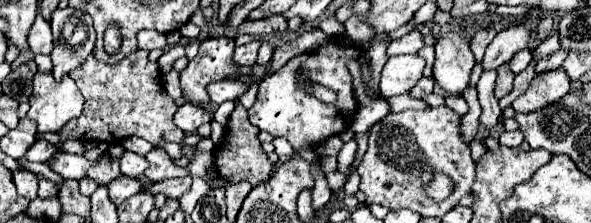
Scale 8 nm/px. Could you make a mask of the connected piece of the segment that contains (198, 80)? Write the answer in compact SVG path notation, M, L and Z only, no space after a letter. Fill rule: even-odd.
M213 36L199 44L199 54L189 60L181 72L183 96L193 104L207 104L207 84L223 80L231 74L249 74L251 68L233 64L235 42L227 36Z

